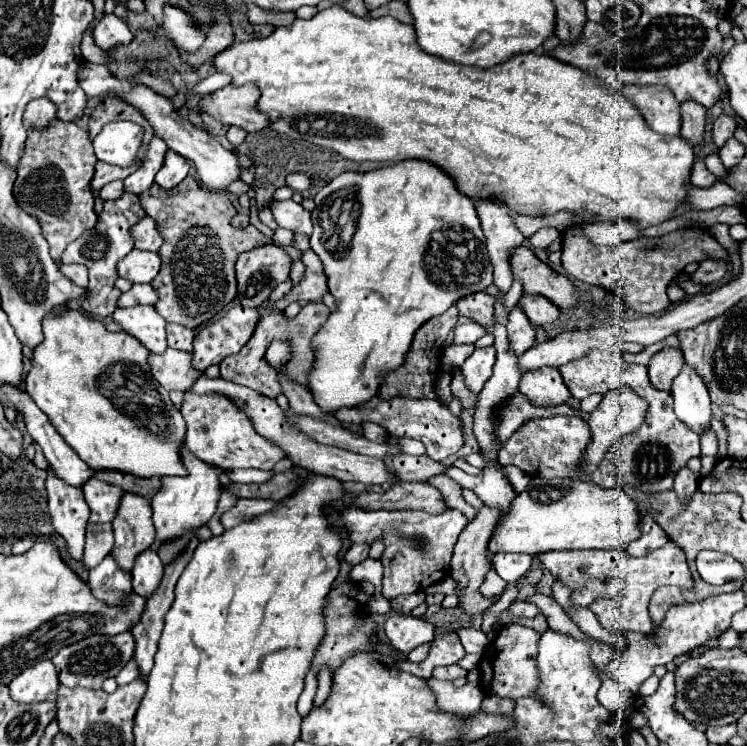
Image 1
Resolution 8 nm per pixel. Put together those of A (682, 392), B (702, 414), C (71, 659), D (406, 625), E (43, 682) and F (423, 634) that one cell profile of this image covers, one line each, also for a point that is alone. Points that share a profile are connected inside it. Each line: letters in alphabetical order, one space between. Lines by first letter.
A B
C
D F
E

